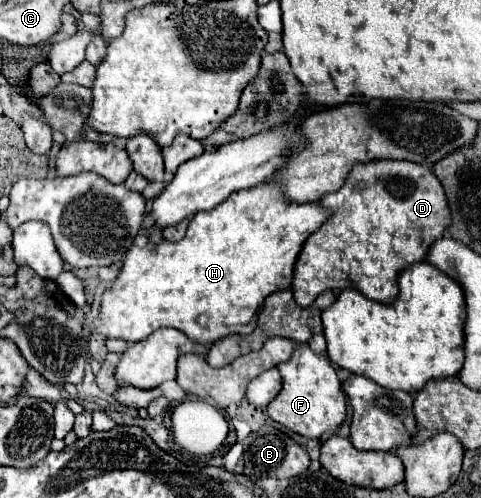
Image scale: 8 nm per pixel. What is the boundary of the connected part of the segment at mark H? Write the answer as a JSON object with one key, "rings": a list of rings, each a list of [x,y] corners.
{"rings":[[[272,184],[238,190],[210,212],[198,212],[190,220],[182,240],[164,240],[160,244],[148,242],[144,248],[132,246],[124,254],[118,278],[102,294],[100,312],[92,332],[102,334],[106,340],[120,338],[126,342],[140,342],[154,330],[170,326],[198,344],[212,344],[230,334],[250,334],[256,328],[256,316],[264,300],[278,290],[290,288],[294,262],[302,244],[328,218],[328,212],[318,204],[284,202],[278,192],[280,190]]]}

